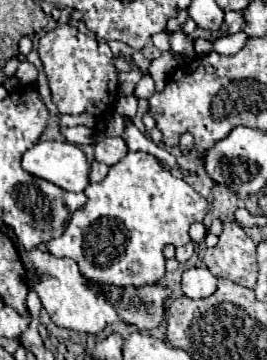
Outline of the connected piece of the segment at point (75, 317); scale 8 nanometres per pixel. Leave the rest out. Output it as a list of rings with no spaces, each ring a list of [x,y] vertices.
[[[38,249],[20,251],[20,259],[24,267],[34,273],[34,291],[38,293],[42,307],[58,327],[96,335],[104,329],[104,325],[116,321],[132,323],[138,329],[154,329],[162,323],[164,301],[170,295],[168,289],[162,289],[158,285],[146,285],[146,289],[98,289],[86,283],[74,259],[58,259]]]

